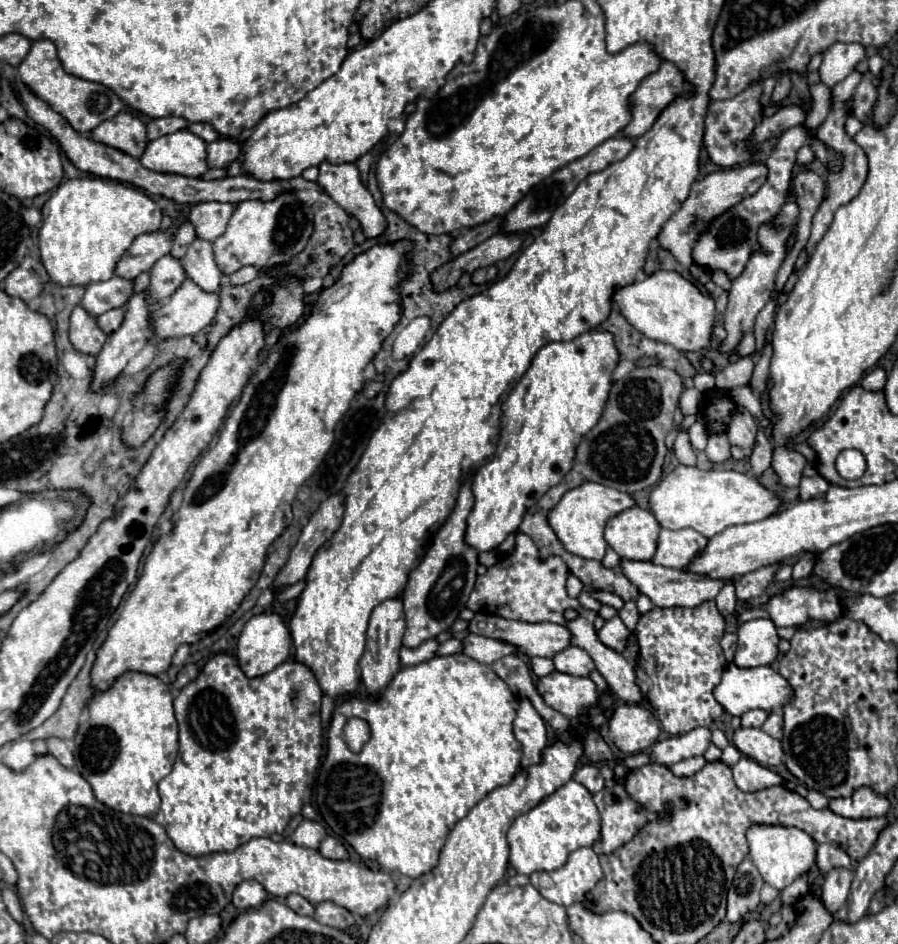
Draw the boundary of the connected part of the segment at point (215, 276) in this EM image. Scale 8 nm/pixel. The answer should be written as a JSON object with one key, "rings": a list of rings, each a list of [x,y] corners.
{"rings":[[[196,238],[182,258],[182,266],[188,278],[194,280],[194,284],[198,284],[204,292],[216,292],[220,288],[222,272],[214,262],[212,242]]]}

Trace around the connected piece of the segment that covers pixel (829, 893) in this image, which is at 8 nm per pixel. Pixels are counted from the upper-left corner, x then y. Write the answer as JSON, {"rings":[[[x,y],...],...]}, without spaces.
{"rings":[[[836,868],[826,876],[822,886],[822,904],[826,906],[828,912],[836,912],[846,902],[852,878],[854,878],[854,872],[846,868]]]}

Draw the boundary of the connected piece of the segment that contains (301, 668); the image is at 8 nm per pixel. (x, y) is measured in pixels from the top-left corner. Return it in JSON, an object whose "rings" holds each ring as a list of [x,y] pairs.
{"rings":[[[216,654],[212,656],[206,666],[202,668],[202,672],[198,674],[196,680],[192,680],[190,684],[186,684],[180,694],[174,700],[174,710],[176,710],[176,720],[178,720],[178,758],[174,762],[172,772],[162,778],[158,782],[158,791],[161,797],[161,805],[155,816],[156,822],[166,830],[166,834],[170,836],[170,840],[174,842],[174,846],[190,856],[202,856],[202,854],[212,854],[212,852],[230,852],[236,850],[240,844],[248,842],[250,838],[256,836],[272,836],[274,832],[282,834],[284,828],[288,826],[288,822],[300,814],[302,806],[306,804],[306,800],[310,798],[310,784],[316,772],[316,766],[320,762],[320,752],[322,752],[322,722],[320,722],[320,700],[322,700],[322,688],[318,686],[318,680],[314,676],[314,672],[298,662],[294,656],[286,662],[282,662],[280,666],[276,666],[272,672],[264,674],[264,676],[256,676],[256,678],[248,678],[242,668],[238,666],[238,660],[230,654]]]}

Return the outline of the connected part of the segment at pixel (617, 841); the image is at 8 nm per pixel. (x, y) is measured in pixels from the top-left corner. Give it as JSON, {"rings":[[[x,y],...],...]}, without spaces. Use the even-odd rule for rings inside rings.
{"rings":[[[614,784],[610,790],[600,790],[594,794],[594,804],[602,816],[600,840],[592,846],[596,854],[612,854],[620,846],[628,844],[654,814],[642,808],[624,788],[624,784]],[[604,792],[604,800],[602,800]]]}

